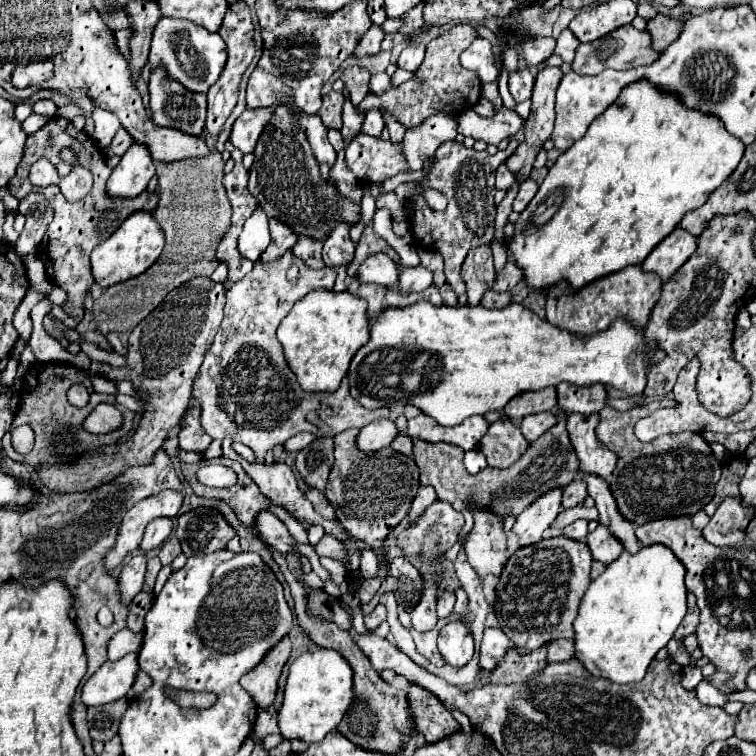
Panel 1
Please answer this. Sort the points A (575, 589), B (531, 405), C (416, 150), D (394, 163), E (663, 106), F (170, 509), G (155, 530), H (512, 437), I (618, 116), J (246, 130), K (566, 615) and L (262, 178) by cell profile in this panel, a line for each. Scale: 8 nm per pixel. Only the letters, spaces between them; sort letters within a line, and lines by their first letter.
A K
B
C
D
E I
F
G
H
J
L

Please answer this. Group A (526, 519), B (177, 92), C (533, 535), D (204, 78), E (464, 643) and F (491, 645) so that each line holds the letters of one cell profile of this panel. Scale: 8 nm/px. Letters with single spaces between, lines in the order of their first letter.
A C
B
D
E
F

